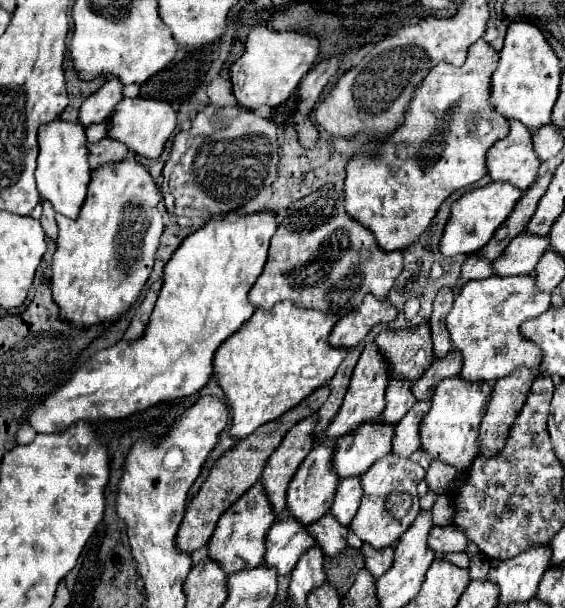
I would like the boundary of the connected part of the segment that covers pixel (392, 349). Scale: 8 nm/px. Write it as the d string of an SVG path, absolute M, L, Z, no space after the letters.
M429 322L407 330L385 330L375 338L391 366L391 378L417 380L433 364L433 342Z

